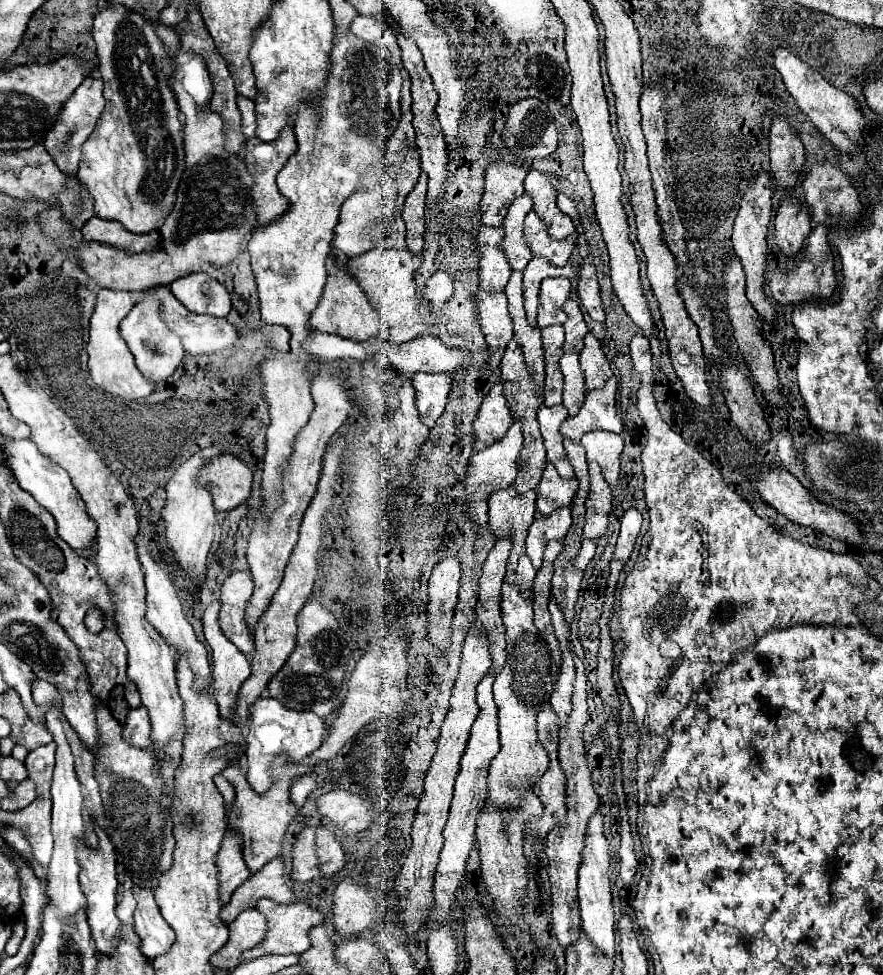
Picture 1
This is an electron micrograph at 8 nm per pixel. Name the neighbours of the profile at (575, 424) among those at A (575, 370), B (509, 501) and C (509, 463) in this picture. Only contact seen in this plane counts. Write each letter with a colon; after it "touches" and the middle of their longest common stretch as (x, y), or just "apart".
A: touches (580, 406)
B: apart
C: apart

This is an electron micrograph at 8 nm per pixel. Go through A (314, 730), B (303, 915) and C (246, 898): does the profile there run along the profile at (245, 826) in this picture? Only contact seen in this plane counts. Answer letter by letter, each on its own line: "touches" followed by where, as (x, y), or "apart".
A: touches (271, 772)
B: apart
C: touches (264, 864)

